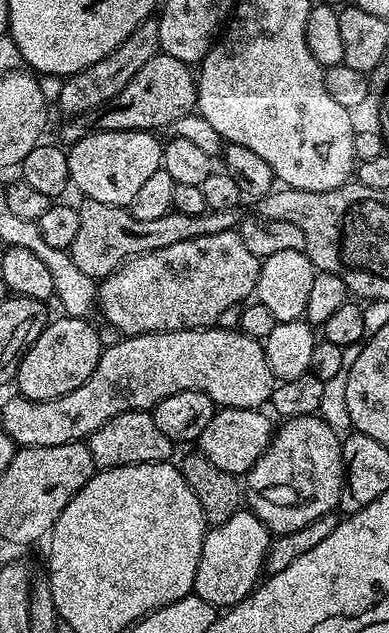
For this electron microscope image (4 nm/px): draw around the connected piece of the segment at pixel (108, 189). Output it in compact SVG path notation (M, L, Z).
M90 131L68 149L69 178L72 187L82 192L85 200L107 202L124 208L146 184L147 178L161 167L162 141L148 132L103 132Z

